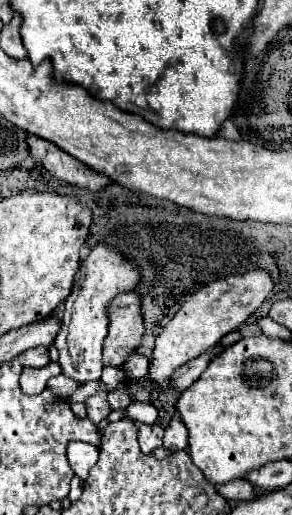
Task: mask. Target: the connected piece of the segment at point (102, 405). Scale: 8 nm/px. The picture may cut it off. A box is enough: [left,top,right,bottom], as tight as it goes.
[85,392,111,424]

